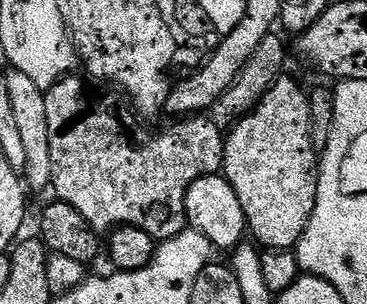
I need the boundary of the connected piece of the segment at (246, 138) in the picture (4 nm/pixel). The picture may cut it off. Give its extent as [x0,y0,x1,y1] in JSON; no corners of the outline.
[222,75,320,250]

